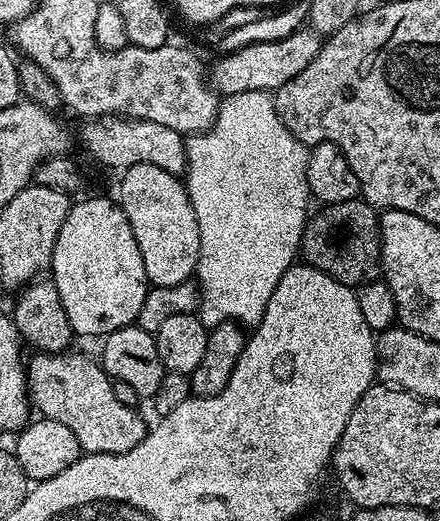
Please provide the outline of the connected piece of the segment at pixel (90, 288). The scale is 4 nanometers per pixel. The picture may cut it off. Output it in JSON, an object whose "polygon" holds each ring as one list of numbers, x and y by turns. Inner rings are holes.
{"polygon":[[90,196,79,204,78,201,71,203,68,218,64,218,64,226,60,226,60,234,56,238,50,268,56,290,60,290,60,302,64,302,64,314,68,314,68,322,72,326,75,337,104,338,108,333,137,321,140,306,144,306,148,281,144,258,141,257,128,218,118,202,113,199,110,201,106,196]]}

